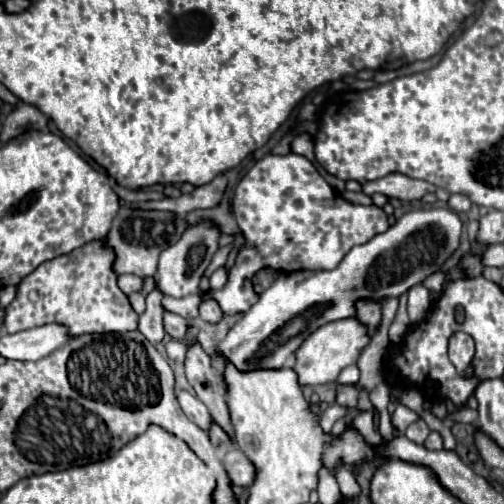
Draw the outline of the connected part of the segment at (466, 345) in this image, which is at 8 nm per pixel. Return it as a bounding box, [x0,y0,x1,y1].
[449,333,475,375]

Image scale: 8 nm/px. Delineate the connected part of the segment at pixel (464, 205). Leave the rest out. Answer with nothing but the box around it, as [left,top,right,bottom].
[449,195,471,211]

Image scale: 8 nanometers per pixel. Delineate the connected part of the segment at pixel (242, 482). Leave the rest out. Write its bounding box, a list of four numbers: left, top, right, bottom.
[223,447,257,487]

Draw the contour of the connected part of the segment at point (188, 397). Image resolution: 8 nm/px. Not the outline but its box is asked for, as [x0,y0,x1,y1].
[177,391,211,429]

